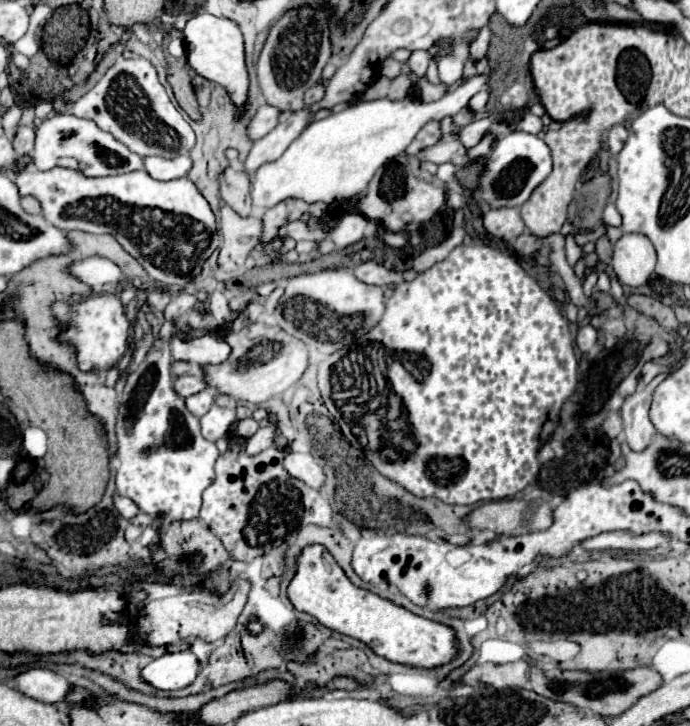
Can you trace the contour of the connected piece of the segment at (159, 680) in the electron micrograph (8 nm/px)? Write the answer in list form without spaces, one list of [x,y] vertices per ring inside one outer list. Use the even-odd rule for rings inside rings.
[[[173,652],[151,660],[143,668],[143,678],[159,690],[181,690],[193,684],[199,674],[199,660],[193,652]]]

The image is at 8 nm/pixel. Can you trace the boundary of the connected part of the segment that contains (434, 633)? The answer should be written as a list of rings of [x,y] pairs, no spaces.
[[[307,546],[297,558],[297,574],[291,580],[287,594],[297,610],[315,616],[323,626],[339,634],[361,640],[377,656],[383,656],[389,662],[399,662],[413,668],[437,668],[449,664],[457,656],[457,636],[451,626],[417,616],[387,598],[357,588],[349,582],[337,562],[331,556],[325,556],[323,546]]]

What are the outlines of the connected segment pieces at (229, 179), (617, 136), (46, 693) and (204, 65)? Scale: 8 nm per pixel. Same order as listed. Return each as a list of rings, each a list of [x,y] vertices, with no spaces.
[[[225,168],[219,176],[221,198],[227,206],[231,206],[239,216],[249,216],[251,212],[251,196],[249,196],[249,176],[243,170]]]
[[[617,124],[617,126],[613,126],[611,130],[609,130],[609,134],[607,134],[607,148],[609,148],[609,152],[613,154],[613,156],[617,156],[619,154],[619,150],[623,148],[623,144],[625,144],[625,140],[627,140],[627,128],[625,126],[621,126],[621,124]]]
[[[31,668],[13,678],[19,692],[41,702],[63,702],[71,684],[47,668]]]
[[[197,14],[187,22],[183,34],[185,34],[185,52],[189,66],[203,78],[219,84],[229,94],[237,112],[243,112],[249,104],[249,74],[245,66],[243,36],[239,26],[227,18]]]

